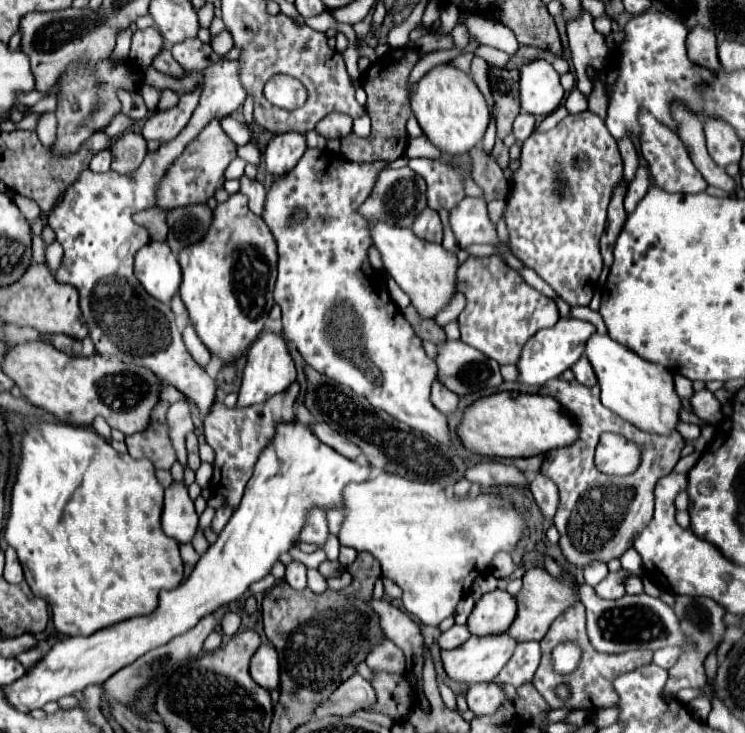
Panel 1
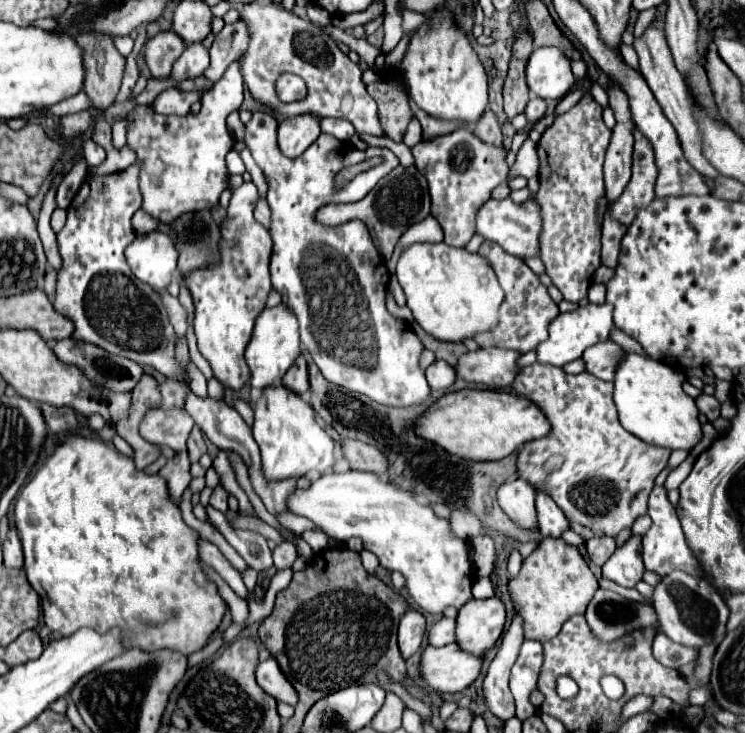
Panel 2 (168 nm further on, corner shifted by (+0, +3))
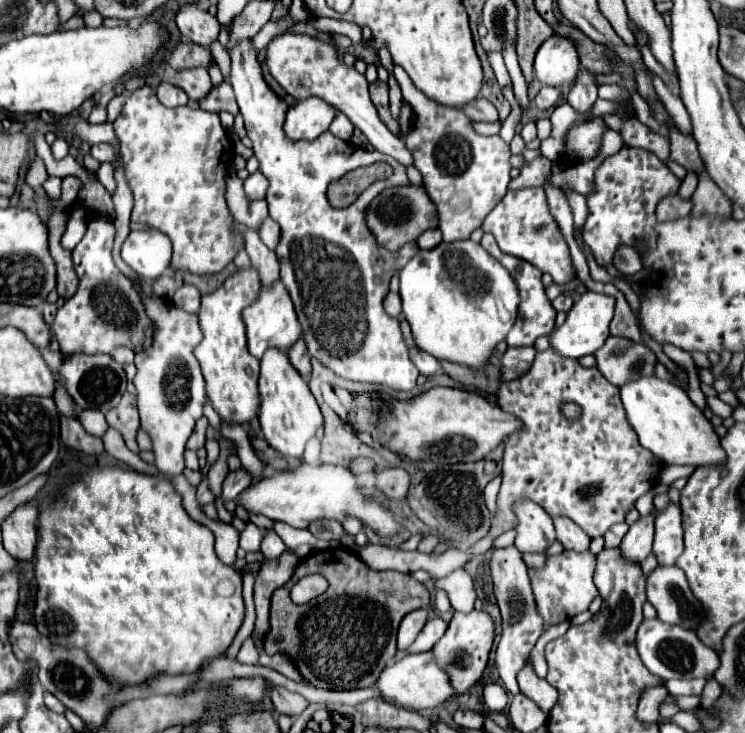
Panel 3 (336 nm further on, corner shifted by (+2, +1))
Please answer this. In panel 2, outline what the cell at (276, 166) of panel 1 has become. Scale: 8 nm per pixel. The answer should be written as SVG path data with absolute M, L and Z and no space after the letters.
M315 113L287 117L279 125L279 149L291 159L299 157L319 137L319 121L321 117L315 117Z

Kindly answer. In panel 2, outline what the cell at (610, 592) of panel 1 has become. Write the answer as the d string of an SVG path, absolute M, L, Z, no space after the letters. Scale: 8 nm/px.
M631 535L603 565L603 577L623 587L635 587L643 573L643 545L641 535Z

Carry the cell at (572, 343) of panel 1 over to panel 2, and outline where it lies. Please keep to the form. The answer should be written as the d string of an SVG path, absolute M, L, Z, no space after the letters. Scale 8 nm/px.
M589 303L585 307L577 307L571 313L561 313L549 327L549 339L537 347L537 361L563 367L571 361L579 359L587 347L609 339L609 333L613 329L611 315L613 315L613 307L609 303L603 303L603 305Z

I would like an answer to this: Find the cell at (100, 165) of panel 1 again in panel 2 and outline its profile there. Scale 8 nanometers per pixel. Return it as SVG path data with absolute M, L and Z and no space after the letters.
M83 137L83 155L87 159L87 165L99 165L105 161L105 149L91 141L89 137Z

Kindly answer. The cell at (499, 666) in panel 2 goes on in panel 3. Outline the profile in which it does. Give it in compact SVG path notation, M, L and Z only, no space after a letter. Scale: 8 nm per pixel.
M513 545L505 547L505 549L495 549L489 565L491 565L491 577L493 577L497 605L501 609L501 617L503 617L503 633L501 633L501 641L497 645L495 669L497 669L497 675L503 683L505 691L509 695L517 695L519 687L517 687L515 675L523 669L529 651L533 649L533 645L541 637L543 621L541 621L541 617L537 615L537 609L535 609L533 591L531 591L529 575L527 575L527 565L523 563L521 553Z

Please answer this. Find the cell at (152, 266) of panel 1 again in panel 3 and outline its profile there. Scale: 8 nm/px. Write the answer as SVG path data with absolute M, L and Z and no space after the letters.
M157 229L131 231L121 247L123 261L143 279L155 281L171 263L171 241Z

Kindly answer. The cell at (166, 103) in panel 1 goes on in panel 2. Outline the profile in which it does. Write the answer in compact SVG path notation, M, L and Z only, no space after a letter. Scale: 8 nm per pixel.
M163 31L149 39L145 47L145 61L153 77L167 77L167 73L171 73L173 61L181 57L187 43L173 31Z

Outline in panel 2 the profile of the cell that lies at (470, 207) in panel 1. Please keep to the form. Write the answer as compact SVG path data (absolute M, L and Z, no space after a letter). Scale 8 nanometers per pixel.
M489 199L477 213L477 233L489 241L499 243L507 253L515 257L539 257L541 235L541 207L535 199L515 203L511 199Z

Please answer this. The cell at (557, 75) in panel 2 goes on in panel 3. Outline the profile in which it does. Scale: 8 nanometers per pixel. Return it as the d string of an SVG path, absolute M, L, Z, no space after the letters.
M549 37L535 55L535 77L541 85L565 87L571 85L581 69L577 49L565 37Z

